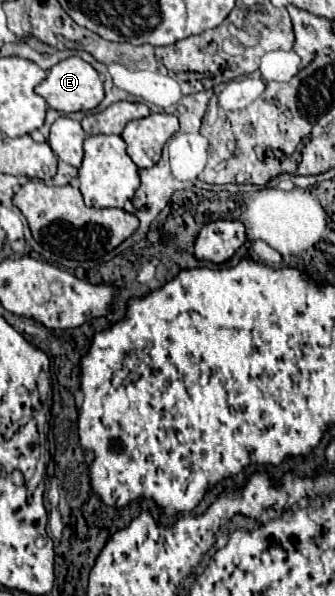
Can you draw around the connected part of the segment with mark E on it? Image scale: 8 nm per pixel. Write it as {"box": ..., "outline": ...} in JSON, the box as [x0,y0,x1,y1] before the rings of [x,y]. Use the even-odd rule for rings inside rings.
{"box":[36,56,104,114],"outline":[[[78,56],[66,58],[62,62],[58,62],[54,68],[50,68],[46,80],[40,86],[36,86],[36,94],[42,96],[50,108],[66,112],[66,114],[78,112],[78,110],[88,112],[104,100],[104,88],[102,88],[102,80],[100,80],[98,72]]]}

